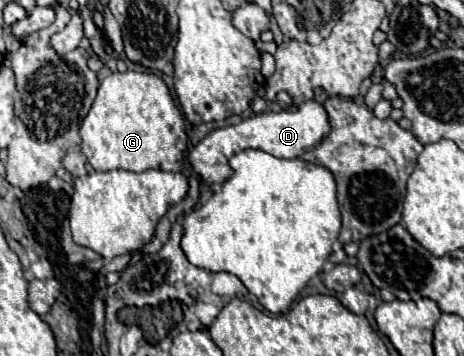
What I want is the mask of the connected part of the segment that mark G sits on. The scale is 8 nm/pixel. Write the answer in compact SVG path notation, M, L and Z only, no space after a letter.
M113 72L101 84L97 100L81 126L81 150L95 170L131 170L149 168L181 172L187 152L185 118L175 106L167 84L145 72Z

